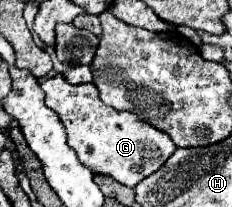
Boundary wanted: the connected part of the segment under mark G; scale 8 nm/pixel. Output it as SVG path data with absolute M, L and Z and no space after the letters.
M57 74L43 80L41 86L45 90L45 104L59 114L67 128L67 144L77 152L77 158L97 174L107 174L135 188L141 180L157 172L177 150L165 132L141 122L135 114L119 112L103 104L93 84L71 84L63 74Z

